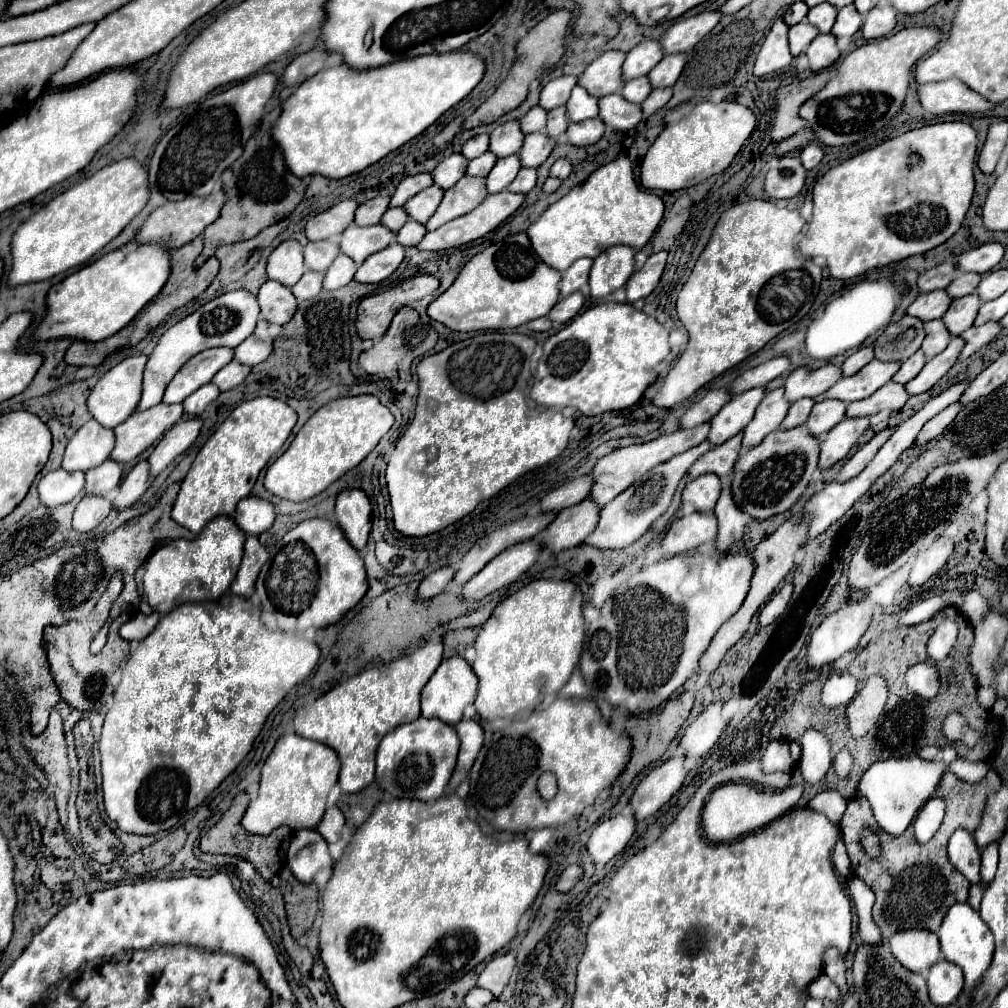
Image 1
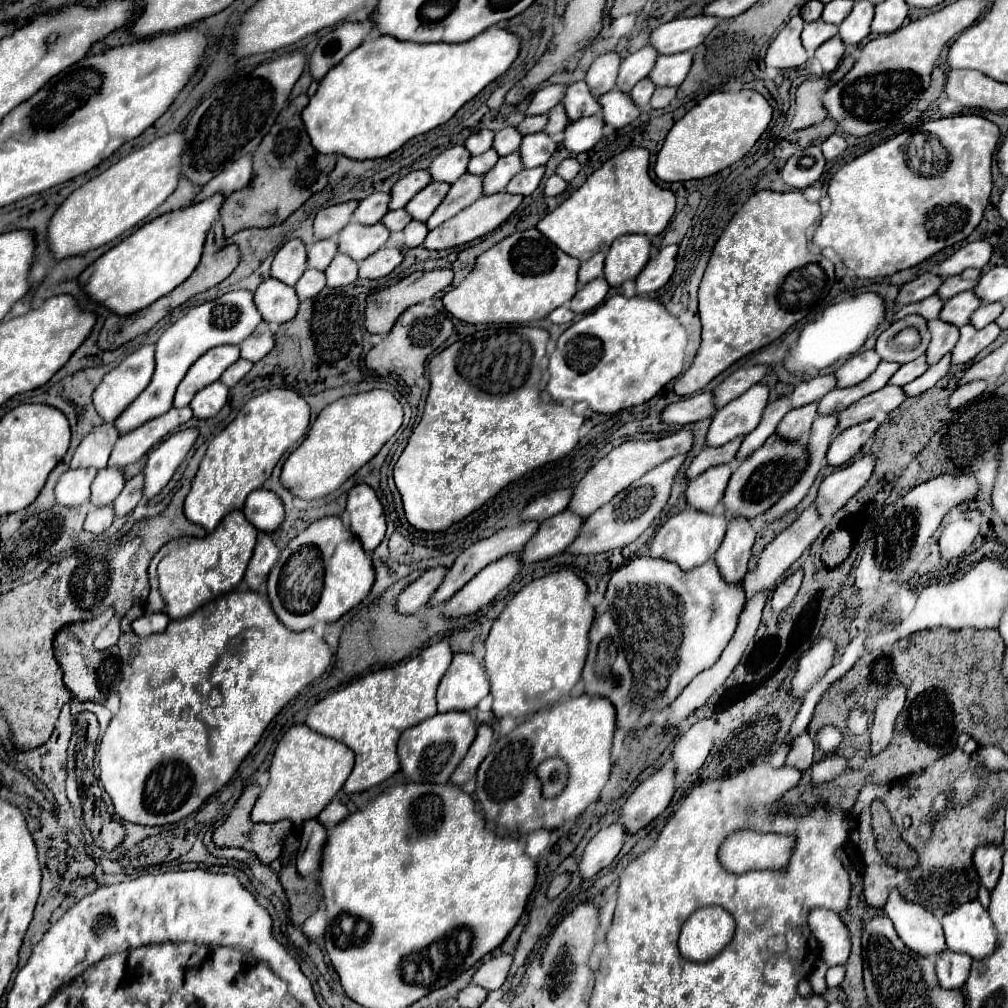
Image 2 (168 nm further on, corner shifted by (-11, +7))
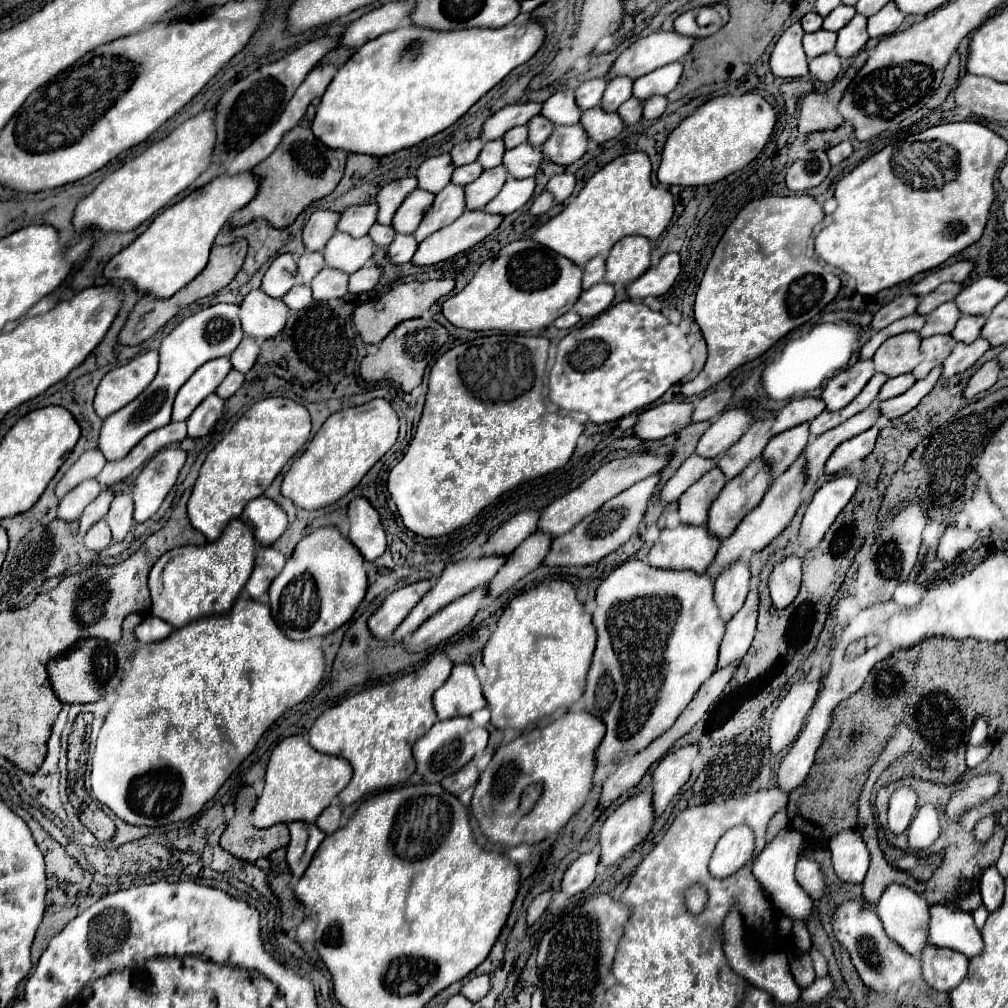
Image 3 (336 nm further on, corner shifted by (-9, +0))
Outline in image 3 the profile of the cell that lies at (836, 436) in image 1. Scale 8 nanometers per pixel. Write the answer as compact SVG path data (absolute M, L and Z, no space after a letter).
M873 427L873 429L867 429L865 433L861 433L857 437L851 437L849 441L843 441L833 451L833 457L829 457L829 461L825 463L825 473L835 475L835 473L843 471L851 461L867 457L875 447L877 433L879 433L879 427Z

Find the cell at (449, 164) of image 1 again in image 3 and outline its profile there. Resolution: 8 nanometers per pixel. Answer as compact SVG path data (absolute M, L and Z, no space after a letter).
M449 153L423 161L423 165L417 171L419 189L429 191L429 193L439 193L441 189L445 189L451 183L453 169L455 169L455 165L453 165Z

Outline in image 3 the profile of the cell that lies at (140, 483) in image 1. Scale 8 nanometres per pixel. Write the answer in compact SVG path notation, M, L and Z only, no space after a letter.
M117 493L109 513L105 515L107 525L113 531L113 541L121 541L133 527L133 497L131 493Z

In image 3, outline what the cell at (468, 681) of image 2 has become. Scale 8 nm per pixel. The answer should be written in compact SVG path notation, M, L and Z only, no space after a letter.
M455 665L449 679L435 691L433 705L439 719L471 715L487 705L473 665Z

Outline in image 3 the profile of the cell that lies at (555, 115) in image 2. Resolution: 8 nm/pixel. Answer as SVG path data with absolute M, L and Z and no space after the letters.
M541 115L533 117L527 127L529 127L529 143L533 147L541 147L543 141L549 139L549 133L555 129L555 125L547 117L541 117Z

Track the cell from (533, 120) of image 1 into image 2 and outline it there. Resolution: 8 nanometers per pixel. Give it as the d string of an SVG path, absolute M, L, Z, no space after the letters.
M541 114L541 116L527 116L527 118L517 126L517 130L525 136L525 134L535 134L535 132L545 130L545 126L547 126L547 114Z

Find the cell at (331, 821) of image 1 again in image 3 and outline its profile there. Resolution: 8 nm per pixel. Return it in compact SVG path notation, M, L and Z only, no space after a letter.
M333 803L333 805L329 805L329 807L319 815L317 827L323 829L323 831L329 835L329 833L337 831L337 827L339 827L339 817L341 817L341 807L339 807L337 803Z

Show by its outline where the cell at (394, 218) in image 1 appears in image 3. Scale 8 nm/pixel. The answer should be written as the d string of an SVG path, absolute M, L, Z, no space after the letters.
M375 223L371 229L369 229L369 237L379 245L379 247L389 247L393 243L393 237L395 237L395 229L391 225L381 225L381 223Z

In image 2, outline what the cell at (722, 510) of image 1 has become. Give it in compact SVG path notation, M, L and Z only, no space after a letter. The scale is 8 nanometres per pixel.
M733 518L729 522L725 540L715 554L715 562L725 582L737 584L743 580L743 576L747 574L753 540L755 540L755 528L749 520Z

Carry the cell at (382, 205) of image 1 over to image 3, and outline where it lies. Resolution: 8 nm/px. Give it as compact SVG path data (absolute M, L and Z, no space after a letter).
M355 205L341 213L337 231L345 231L353 237L363 237L377 221L377 205Z

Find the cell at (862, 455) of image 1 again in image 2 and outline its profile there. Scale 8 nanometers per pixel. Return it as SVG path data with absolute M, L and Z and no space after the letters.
M861 456L853 464L847 464L845 468L825 476L815 500L817 514L829 518L839 508L843 508L847 500L865 486L867 478L873 472L873 462L873 456Z

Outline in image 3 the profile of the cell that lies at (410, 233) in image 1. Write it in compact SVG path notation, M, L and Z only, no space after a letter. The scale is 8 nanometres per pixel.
M397 235L389 245L389 257L393 263L407 263L417 251L417 241L413 235Z

